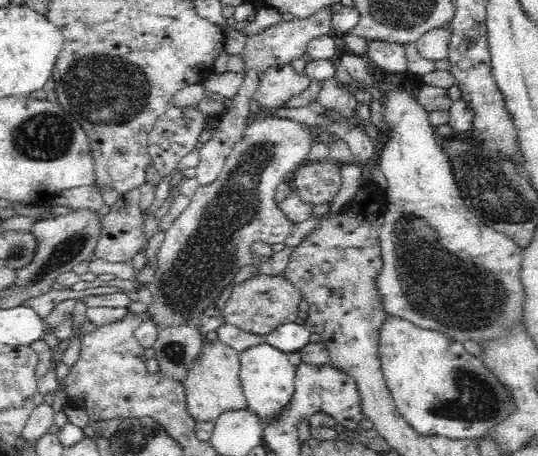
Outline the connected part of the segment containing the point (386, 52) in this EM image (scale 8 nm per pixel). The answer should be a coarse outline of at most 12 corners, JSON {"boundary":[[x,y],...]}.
{"boundary":[[367,40],[375,66],[392,73],[408,70],[403,45]]}

